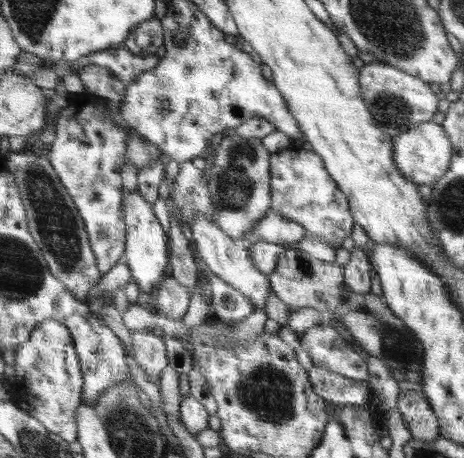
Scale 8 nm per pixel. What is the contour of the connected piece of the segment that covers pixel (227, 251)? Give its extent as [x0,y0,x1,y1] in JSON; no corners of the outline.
[191,213,271,309]

